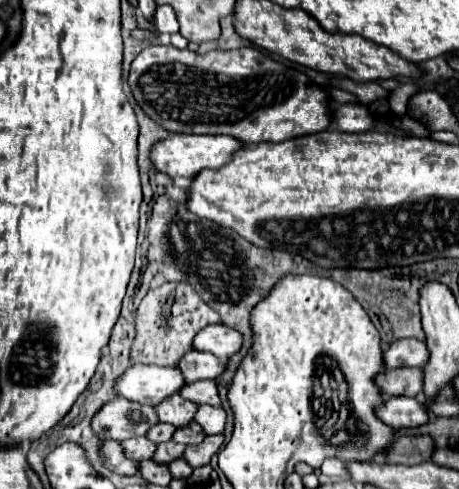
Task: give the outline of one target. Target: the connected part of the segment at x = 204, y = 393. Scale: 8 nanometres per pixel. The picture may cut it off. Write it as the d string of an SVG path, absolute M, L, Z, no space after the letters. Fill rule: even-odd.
M212 379L212 381L198 381L194 385L184 387L180 391L180 395L184 399L190 399L190 401L198 403L198 405L208 403L208 405L214 405L214 407L222 407L222 401L218 397L218 389L216 387L218 387L216 385L216 379Z

